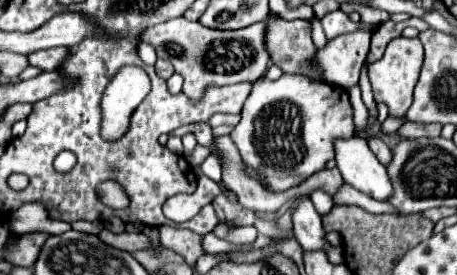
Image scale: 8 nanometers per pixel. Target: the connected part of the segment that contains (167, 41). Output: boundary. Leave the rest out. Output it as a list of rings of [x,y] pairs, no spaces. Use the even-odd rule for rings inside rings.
[[[174,18],[170,22],[152,26],[140,34],[140,42],[152,44],[156,56],[168,60],[184,78],[184,92],[190,98],[200,98],[206,86],[226,86],[238,82],[256,82],[270,66],[268,50],[264,46],[266,22],[252,24],[240,30],[212,30],[200,22]]]

